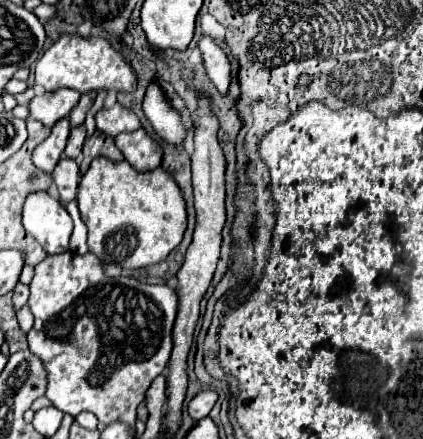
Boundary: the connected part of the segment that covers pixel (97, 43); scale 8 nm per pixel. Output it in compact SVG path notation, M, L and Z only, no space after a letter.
M61 34L59 40L37 62L35 84L45 88L47 92L59 88L73 88L81 94L99 90L133 92L137 86L137 78L131 66L115 48L111 48L111 44L105 38L81 38L75 34Z

